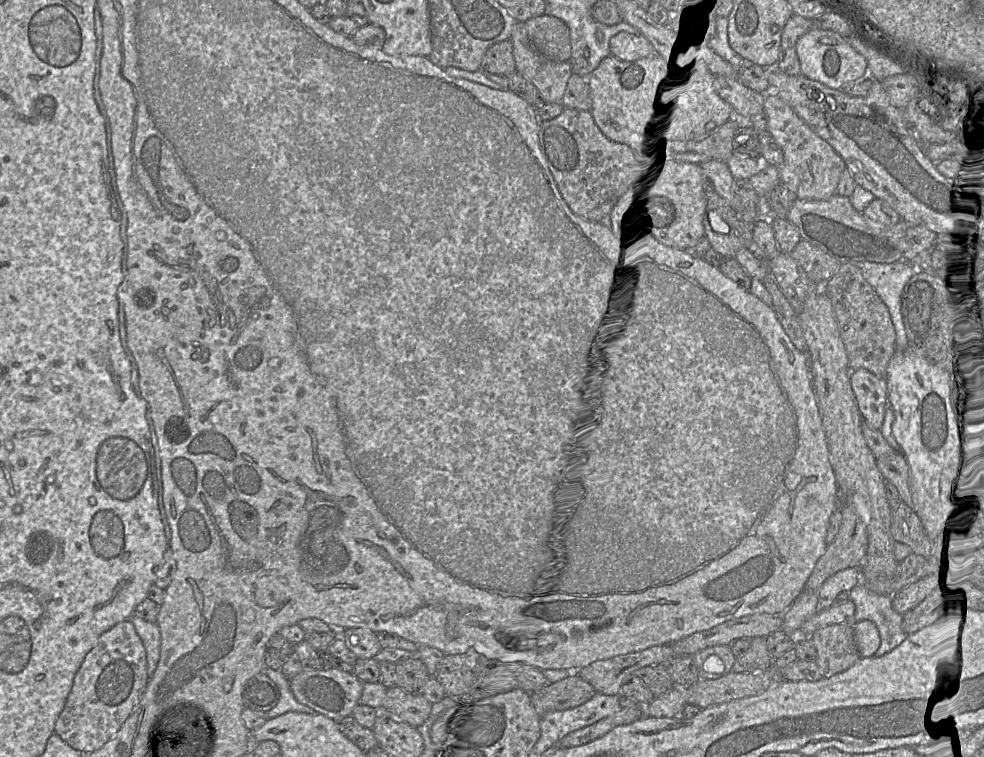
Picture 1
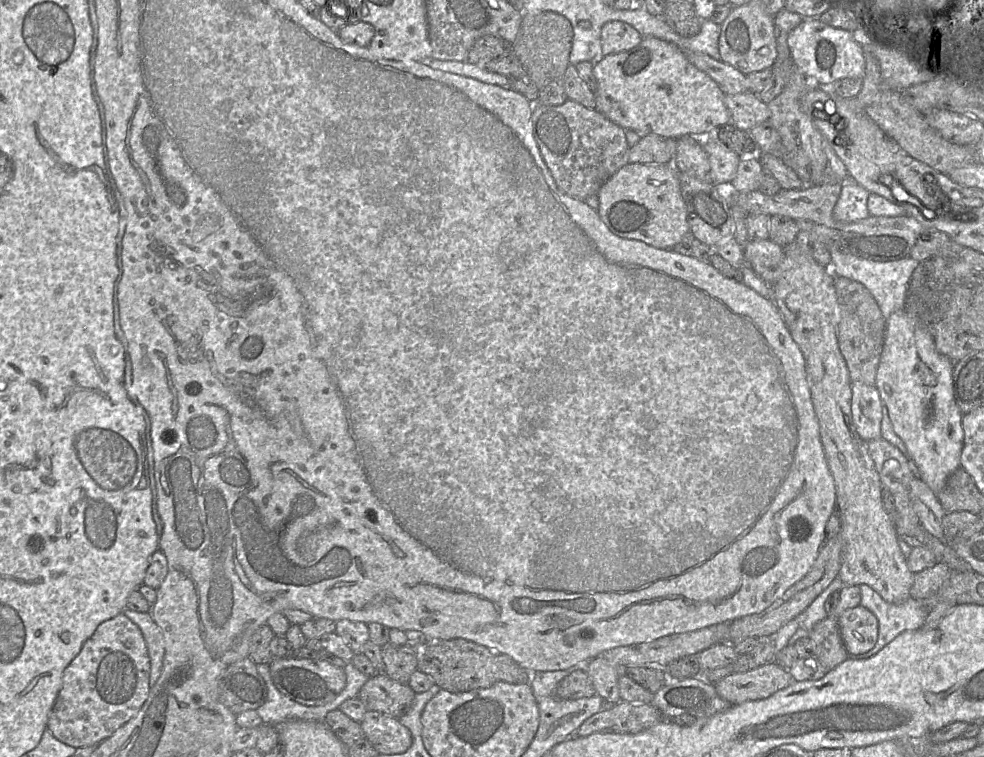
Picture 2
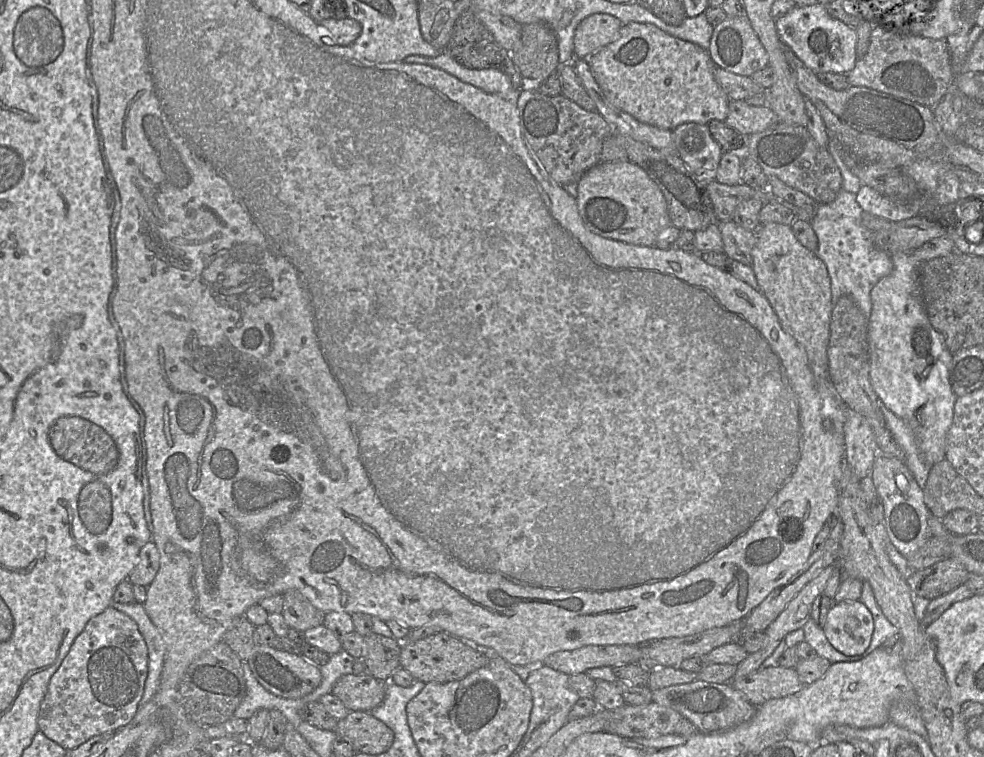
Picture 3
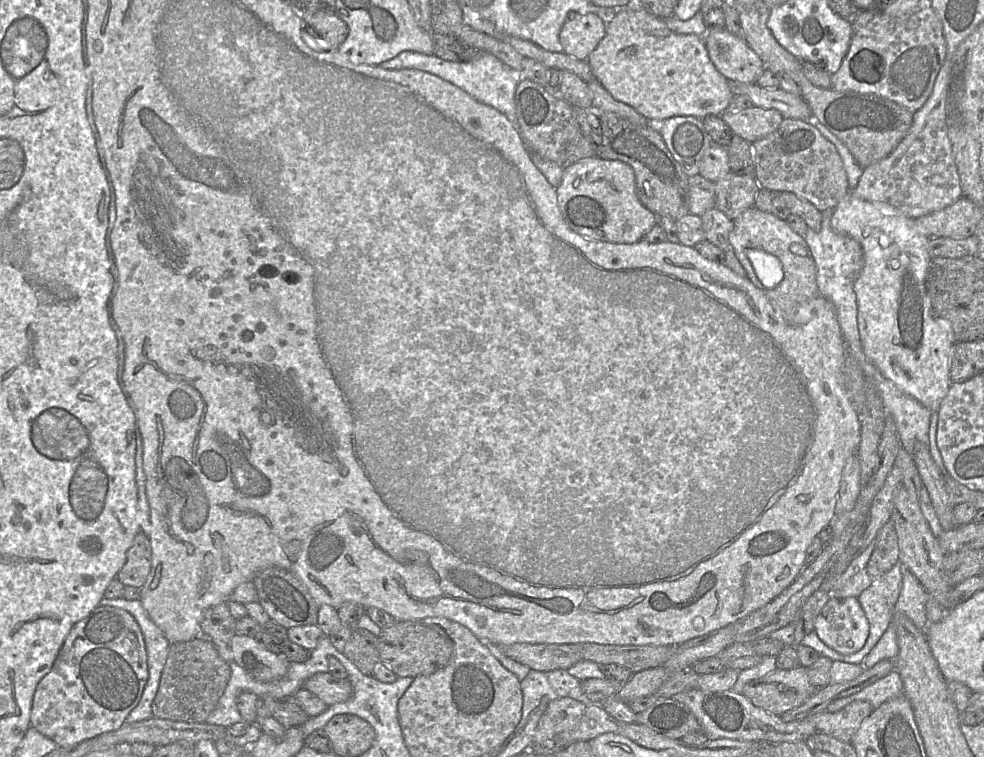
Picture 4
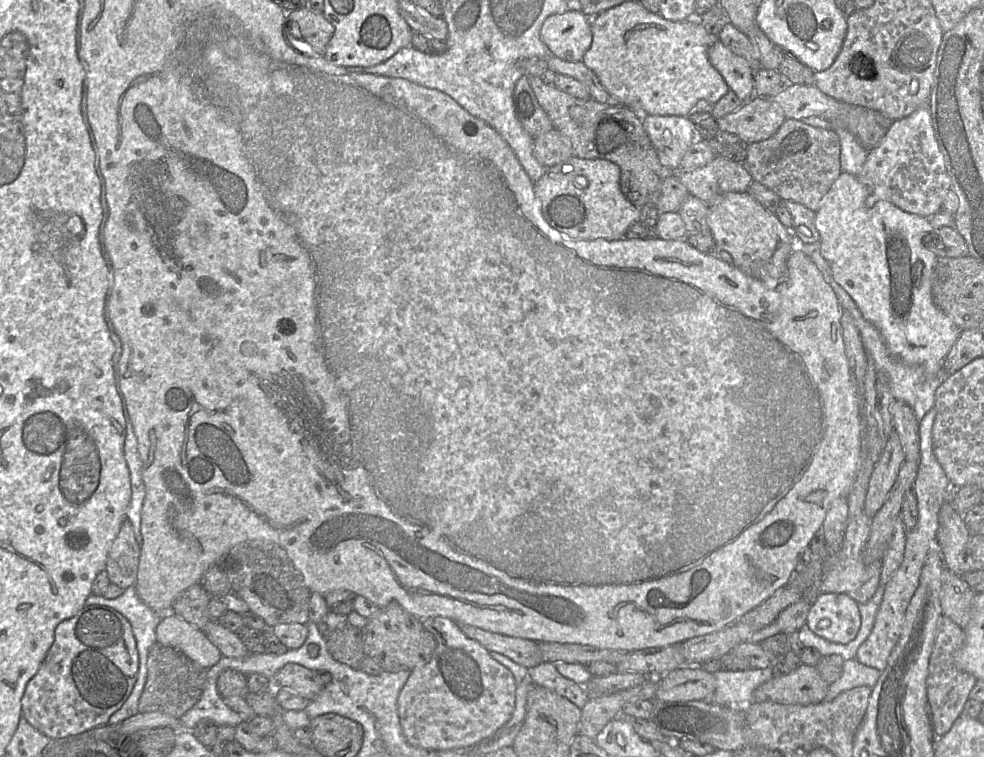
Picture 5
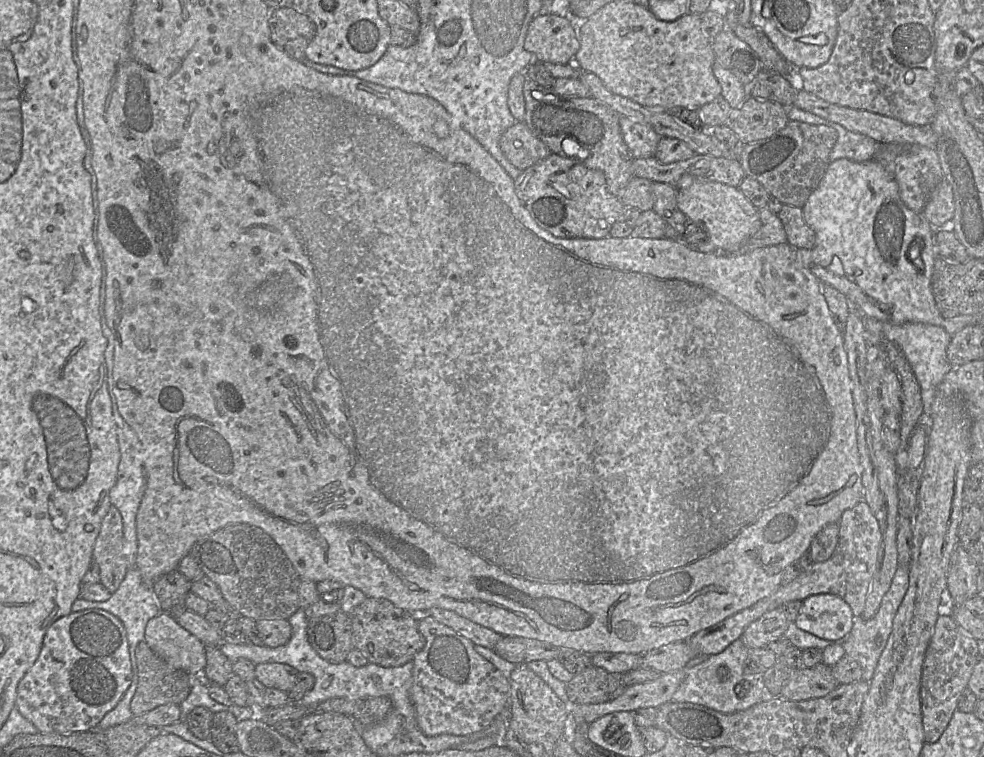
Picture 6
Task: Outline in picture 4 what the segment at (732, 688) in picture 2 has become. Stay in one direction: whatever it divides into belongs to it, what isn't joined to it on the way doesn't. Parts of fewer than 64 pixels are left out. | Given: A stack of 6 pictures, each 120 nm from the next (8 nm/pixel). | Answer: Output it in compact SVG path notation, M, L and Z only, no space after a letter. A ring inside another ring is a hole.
M799 665L788 670L776 668L773 672L748 682L741 694L756 707L781 716L803 704L814 692L807 668Z

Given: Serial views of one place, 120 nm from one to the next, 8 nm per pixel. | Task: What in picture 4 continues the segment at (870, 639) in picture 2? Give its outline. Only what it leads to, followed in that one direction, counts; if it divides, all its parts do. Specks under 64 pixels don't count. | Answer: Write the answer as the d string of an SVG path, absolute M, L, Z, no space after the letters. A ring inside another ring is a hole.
M831 596L817 615L814 628L823 643L845 655L858 652L869 636L869 621L857 597Z

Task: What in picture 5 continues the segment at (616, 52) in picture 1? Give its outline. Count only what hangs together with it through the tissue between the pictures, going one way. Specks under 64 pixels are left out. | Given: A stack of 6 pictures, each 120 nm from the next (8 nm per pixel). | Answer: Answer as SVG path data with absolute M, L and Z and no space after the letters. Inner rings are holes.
M578 10L553 14L544 21L540 37L557 58L581 61L592 43L591 19Z

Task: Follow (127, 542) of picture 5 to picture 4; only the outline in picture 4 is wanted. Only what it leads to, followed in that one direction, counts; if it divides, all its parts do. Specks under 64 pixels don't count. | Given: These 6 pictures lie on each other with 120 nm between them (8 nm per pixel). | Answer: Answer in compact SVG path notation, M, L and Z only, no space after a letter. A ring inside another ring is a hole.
M138 533L127 551L124 566L117 574L117 579L125 586L141 588L151 570L152 550L149 535Z

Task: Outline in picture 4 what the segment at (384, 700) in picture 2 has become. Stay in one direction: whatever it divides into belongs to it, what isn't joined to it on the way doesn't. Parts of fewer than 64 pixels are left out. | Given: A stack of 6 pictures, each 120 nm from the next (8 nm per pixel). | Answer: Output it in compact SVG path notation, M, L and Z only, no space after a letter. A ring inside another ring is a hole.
M317 673L311 676L302 688L316 695L328 706L346 702L353 694L352 685L347 679L338 679L330 673Z

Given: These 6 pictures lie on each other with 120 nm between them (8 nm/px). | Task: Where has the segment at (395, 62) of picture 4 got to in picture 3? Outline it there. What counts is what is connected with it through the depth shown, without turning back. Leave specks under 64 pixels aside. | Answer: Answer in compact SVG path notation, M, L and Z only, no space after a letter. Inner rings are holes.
M441 52L436 57L410 55L404 59L404 62L442 69L460 81L471 84L486 93L517 102L519 90L513 87L507 75L497 69L468 69L457 63L447 52Z

